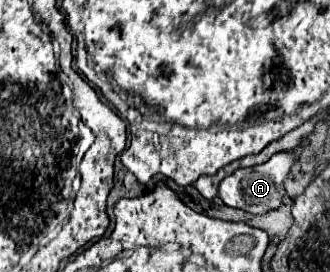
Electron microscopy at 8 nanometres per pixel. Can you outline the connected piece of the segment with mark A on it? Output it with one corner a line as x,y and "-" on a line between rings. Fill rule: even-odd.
277,152
275,156
271,156
265,164
259,166
251,166
251,168
239,168
233,174
229,174
225,180
221,180
219,184
219,196
223,198
223,202
231,208
241,208
245,212
251,214
265,214
269,210
275,210
281,206
283,198
285,198
285,178
289,178
293,164
299,162
299,152

